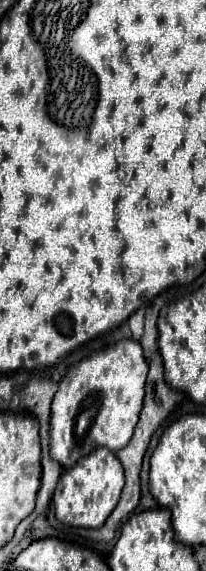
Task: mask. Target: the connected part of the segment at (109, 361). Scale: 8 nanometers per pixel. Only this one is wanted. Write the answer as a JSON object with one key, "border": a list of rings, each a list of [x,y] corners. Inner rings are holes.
{"border":[[[130,338],[116,342],[104,352],[94,352],[70,368],[52,400],[48,432],[50,456],[64,468],[72,468],[78,458],[90,454],[98,446],[108,446],[112,452],[124,448],[138,424],[146,372],[148,364],[142,346]]]}

